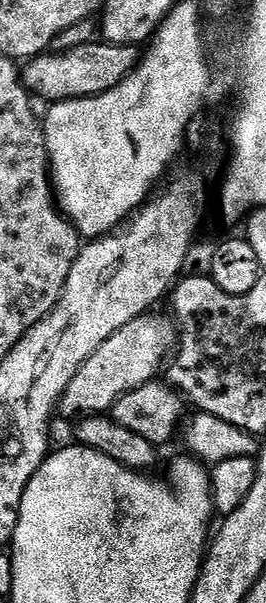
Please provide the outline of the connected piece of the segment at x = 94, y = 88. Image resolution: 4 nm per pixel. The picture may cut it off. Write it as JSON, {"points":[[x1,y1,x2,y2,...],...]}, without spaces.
{"points":[[95,41,76,45,61,53,43,53,29,60,21,68,20,78,31,96,47,99,47,104,63,103,65,99,87,99,89,95,102,95,120,85,128,73,138,66,138,47]]}

